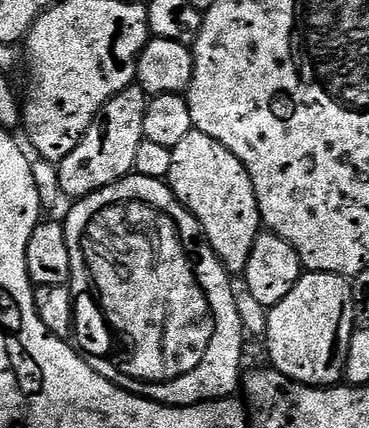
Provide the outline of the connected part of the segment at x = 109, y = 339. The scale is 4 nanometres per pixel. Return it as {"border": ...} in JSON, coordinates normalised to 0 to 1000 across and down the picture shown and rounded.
{"border":[[[336,411],[320,425],[266,444],[255,453],[228,458],[192,479],[184,507],[171,507],[168,521],[179,537],[179,575],[190,575],[190,621],[195,652],[190,671],[206,694],[206,773],[201,804],[230,846],[241,850],[276,883],[298,895],[360,916],[369,925],[390,925],[401,935],[423,935],[431,944],[469,949],[507,949],[512,944],[550,944],[566,935],[602,935],[631,923],[629,916],[653,904],[656,867],[650,848],[661,841],[661,792],[667,778],[648,743],[637,713],[640,673],[629,664],[631,647],[607,629],[607,617],[591,593],[564,570],[542,521],[526,500],[499,484],[485,463],[469,453],[444,421],[420,421],[393,411]]]}

